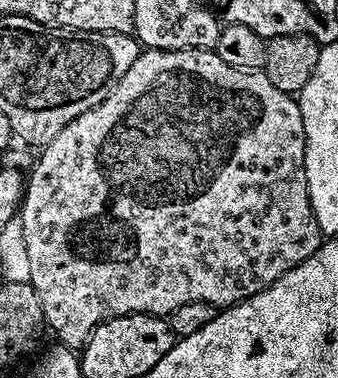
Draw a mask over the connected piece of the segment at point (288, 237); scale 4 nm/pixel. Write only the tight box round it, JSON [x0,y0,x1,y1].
[18,49,322,351]

